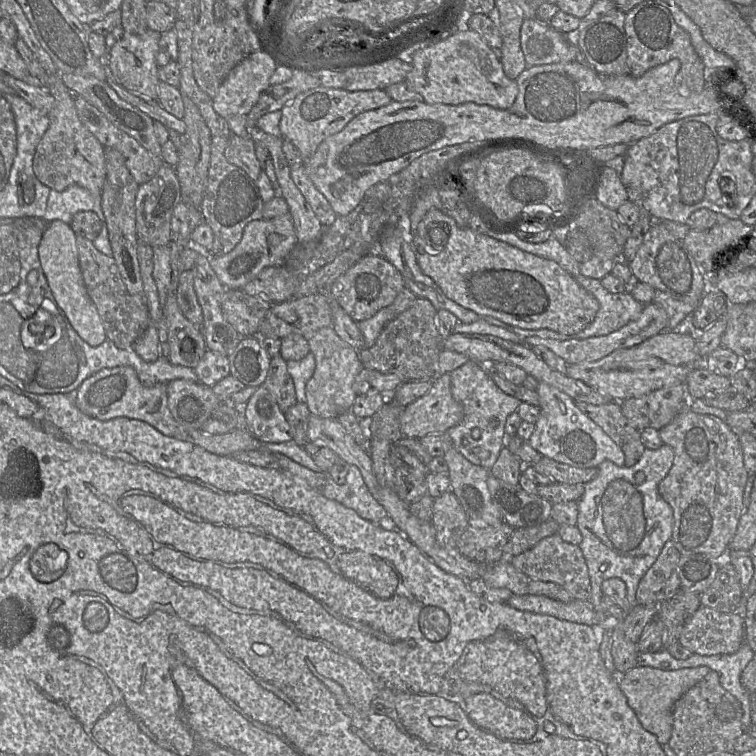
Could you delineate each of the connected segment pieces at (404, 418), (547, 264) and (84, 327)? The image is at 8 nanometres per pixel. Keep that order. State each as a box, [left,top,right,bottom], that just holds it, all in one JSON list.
[[400,373,463,439],[412,208,599,334],[38,220,106,347]]

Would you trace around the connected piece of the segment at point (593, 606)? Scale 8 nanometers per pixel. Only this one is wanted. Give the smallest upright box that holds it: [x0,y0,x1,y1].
[508,444,674,626]

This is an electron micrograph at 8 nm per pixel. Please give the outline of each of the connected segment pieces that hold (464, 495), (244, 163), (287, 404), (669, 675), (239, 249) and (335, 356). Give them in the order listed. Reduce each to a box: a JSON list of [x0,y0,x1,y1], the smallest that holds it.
[[443,446,503,527],[224,132,262,181],[262,355,297,413],[619,666,710,745],[209,212,296,290],[305,326,363,418]]

